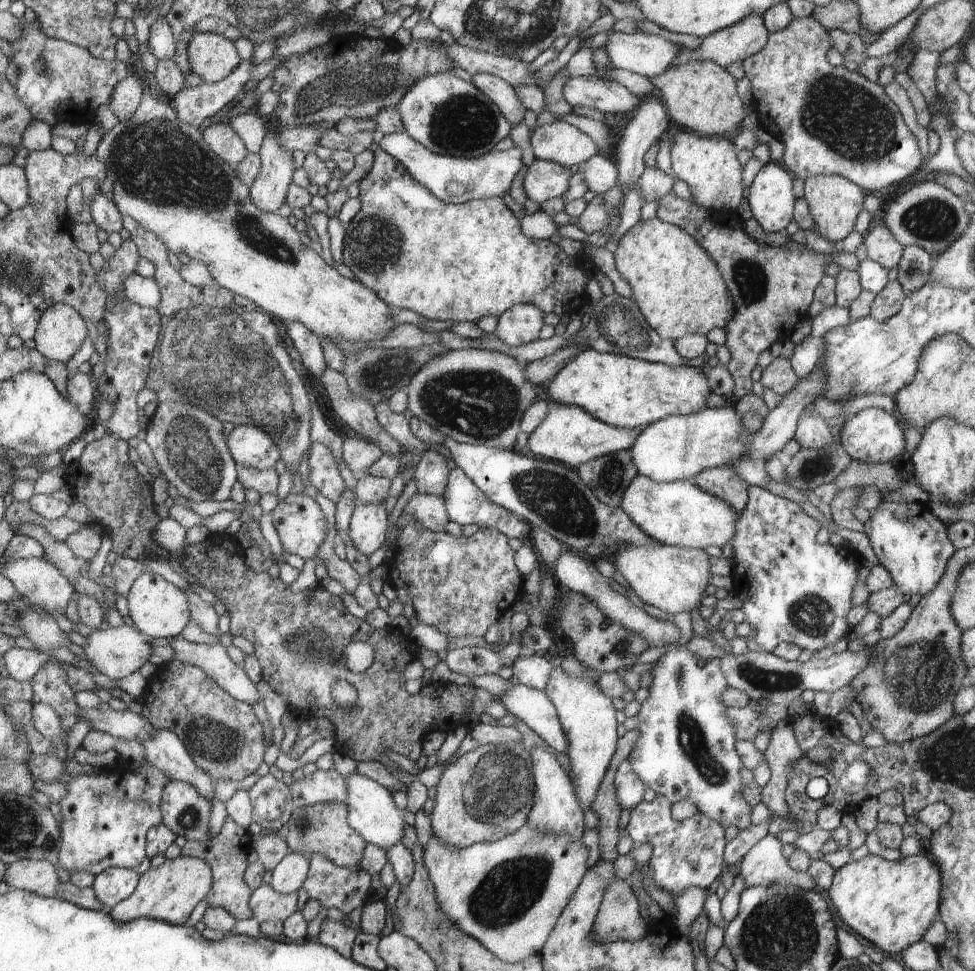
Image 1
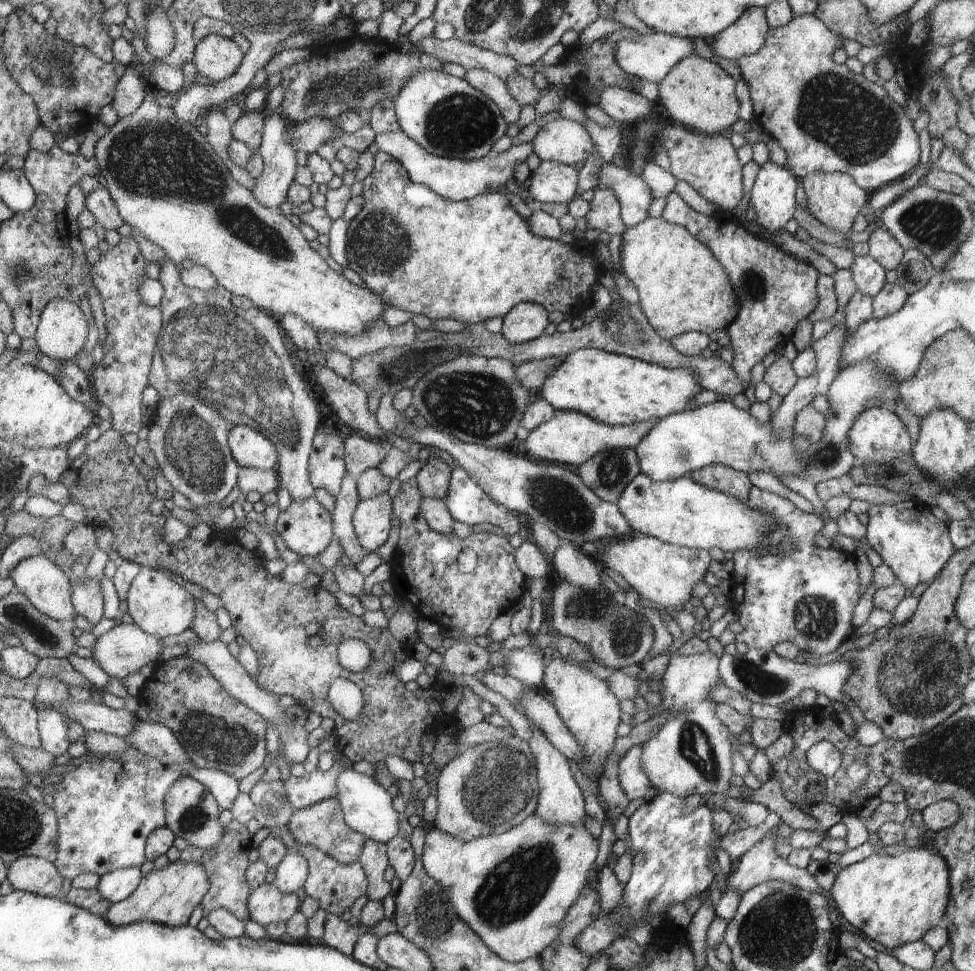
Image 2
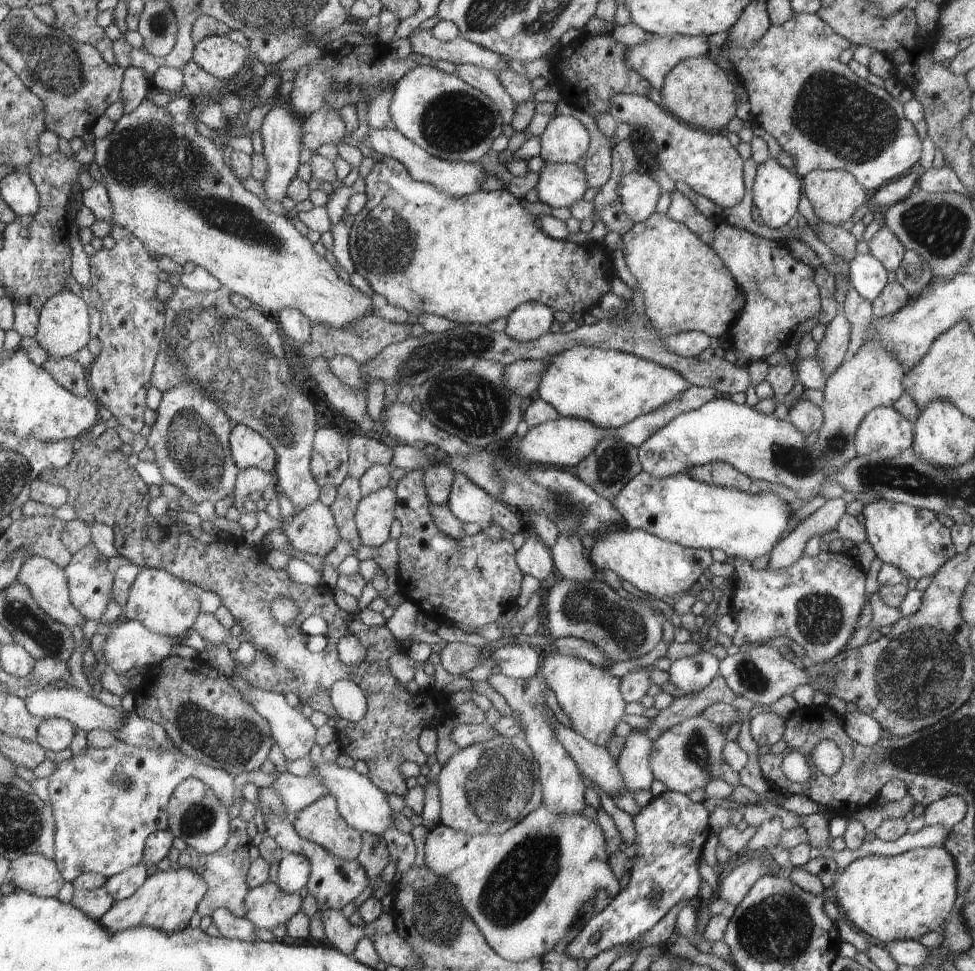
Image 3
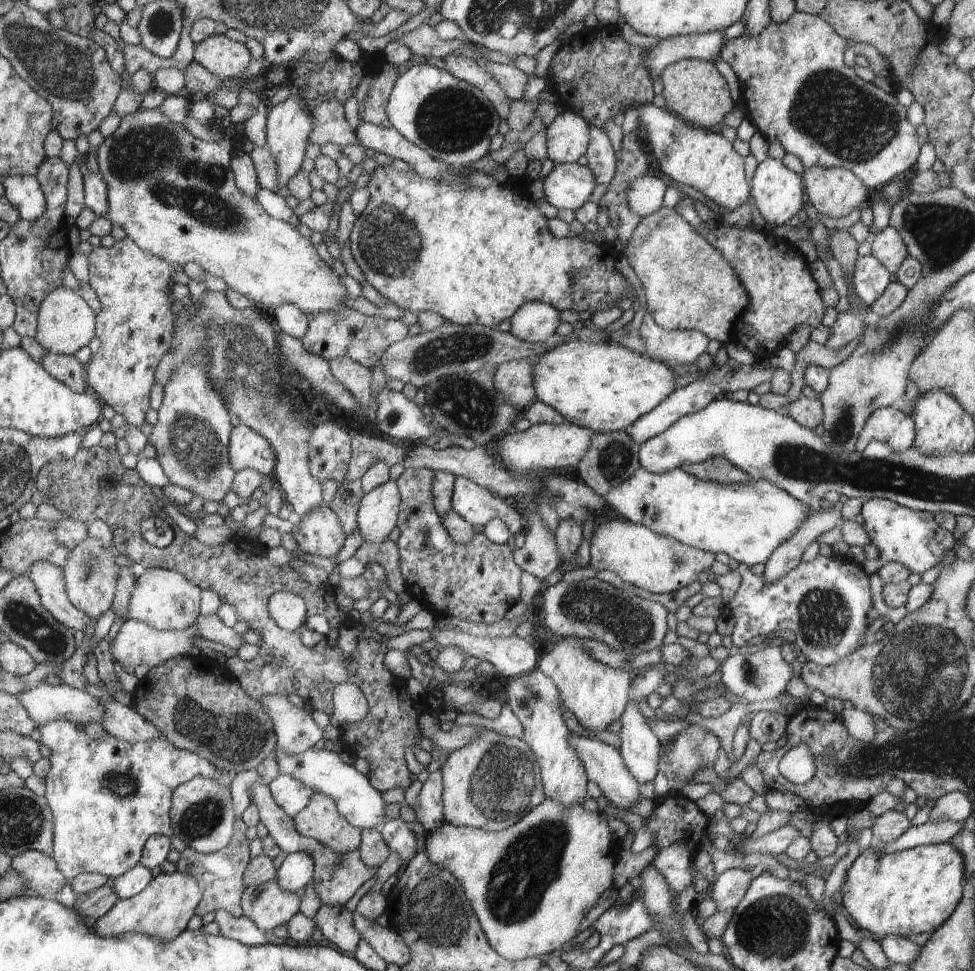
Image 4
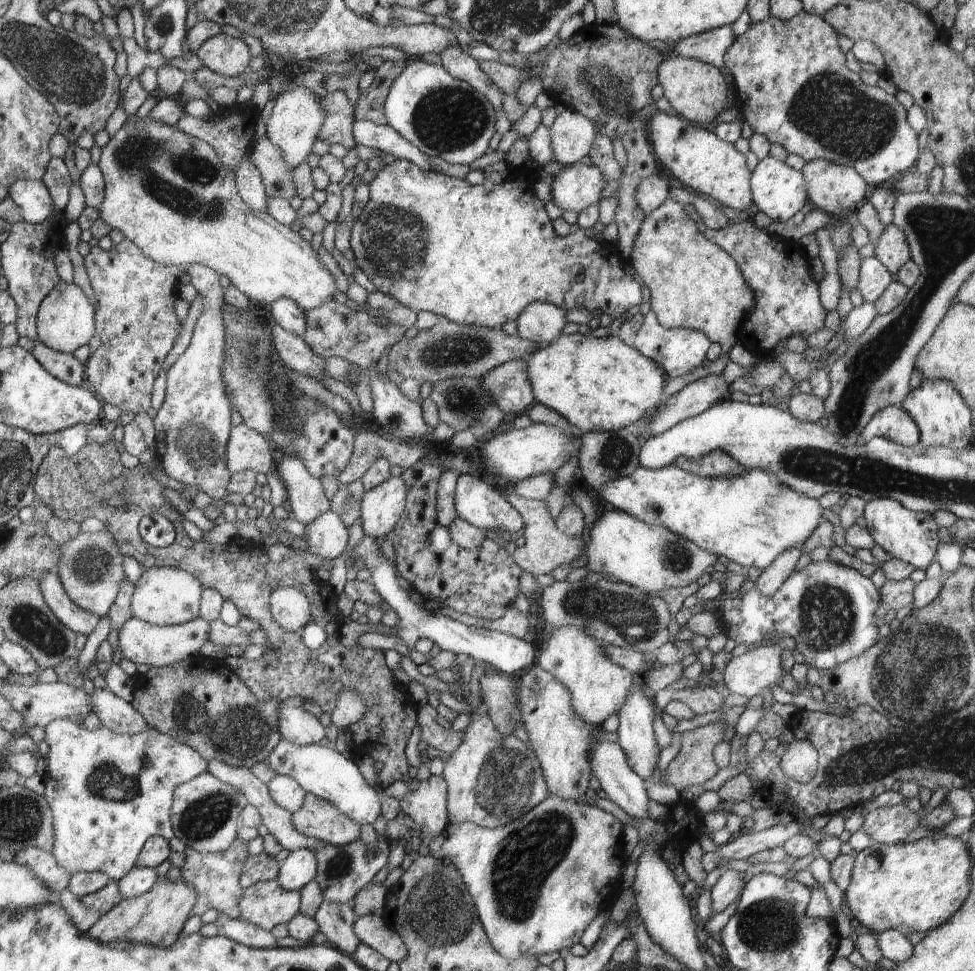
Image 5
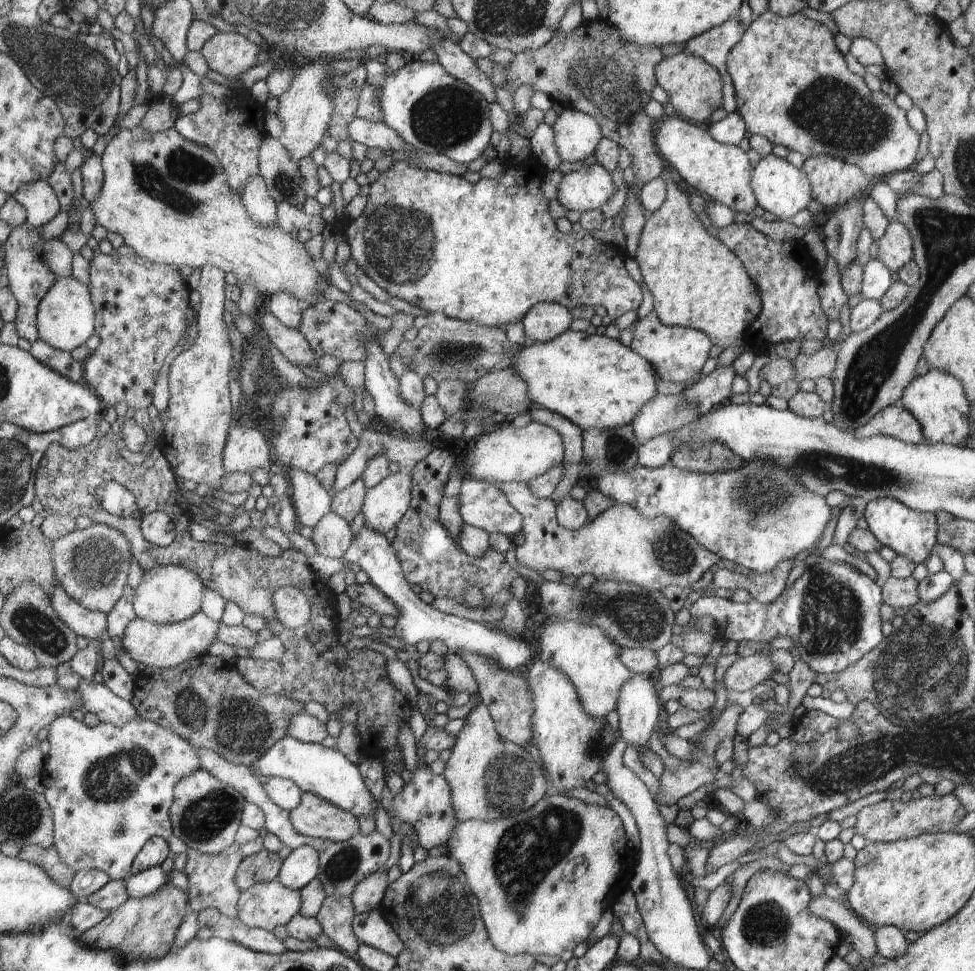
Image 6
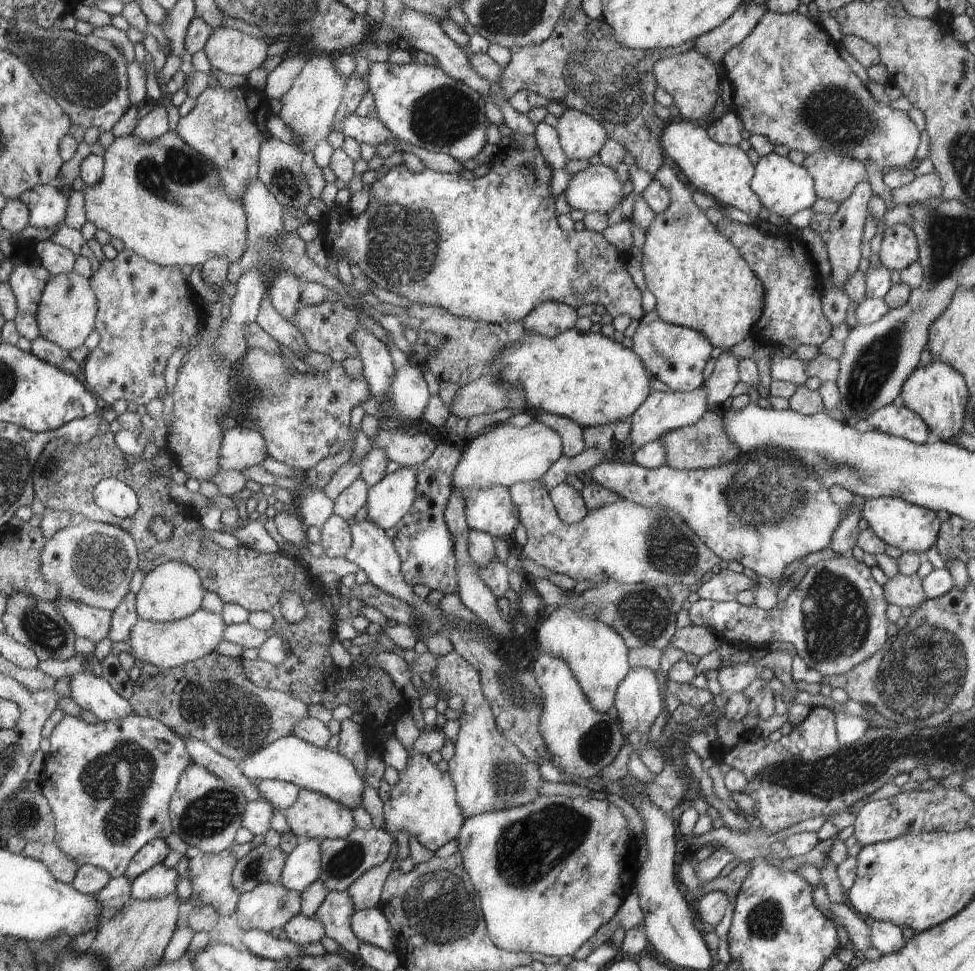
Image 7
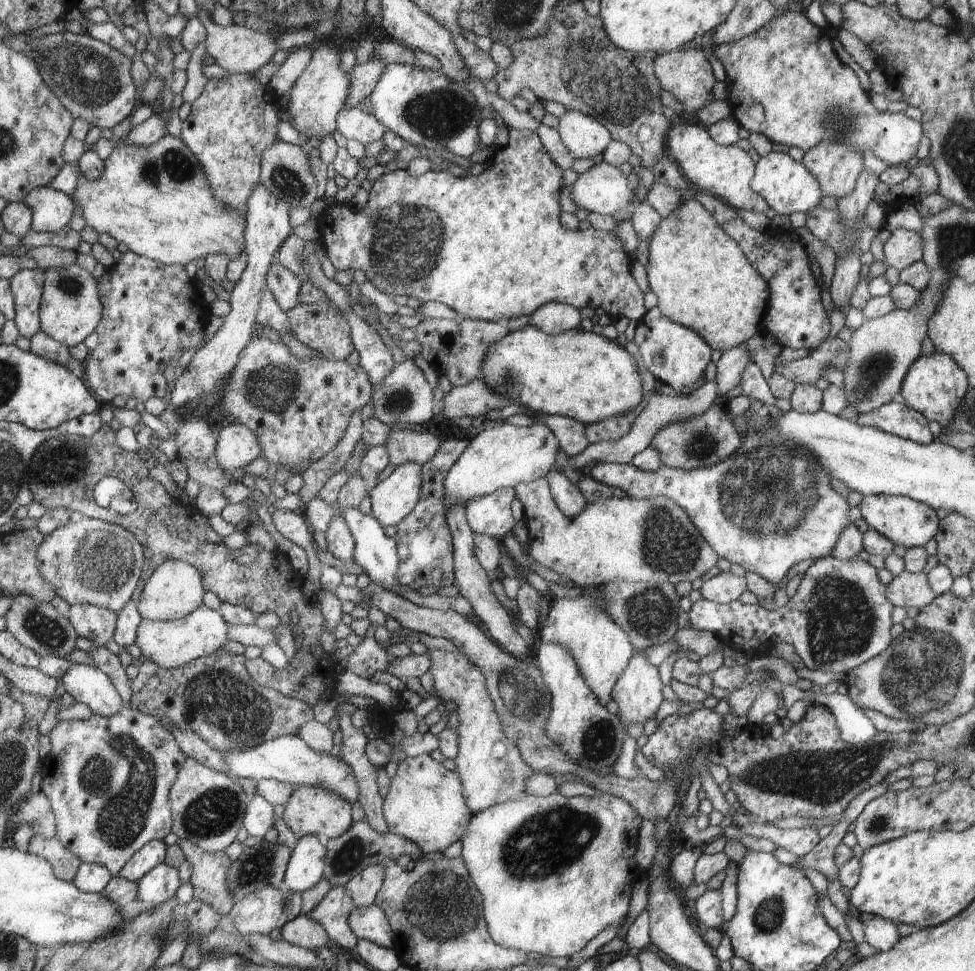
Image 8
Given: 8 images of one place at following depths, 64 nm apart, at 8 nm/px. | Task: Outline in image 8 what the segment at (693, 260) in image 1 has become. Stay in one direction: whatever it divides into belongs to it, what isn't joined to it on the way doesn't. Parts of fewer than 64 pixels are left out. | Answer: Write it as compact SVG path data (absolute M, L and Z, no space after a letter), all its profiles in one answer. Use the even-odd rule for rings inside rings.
M661 158L651 168L656 183L660 183L681 193L681 203L668 215L663 217L656 232L648 243L649 261L645 269L649 287L658 296L657 307L660 312L672 322L691 328L697 332L712 348L712 350L732 349L752 338L760 331L765 310L769 306L769 283L748 262L738 243L722 230L721 225L703 207L695 196L688 194L688 182L680 174L678 166L666 158Z

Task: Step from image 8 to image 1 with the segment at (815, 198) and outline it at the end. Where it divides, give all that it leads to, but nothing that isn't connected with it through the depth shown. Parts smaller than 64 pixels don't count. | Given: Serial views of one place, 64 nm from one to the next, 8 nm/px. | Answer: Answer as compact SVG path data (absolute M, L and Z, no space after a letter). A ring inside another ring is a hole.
M773 161L764 164L750 184L748 206L764 232L782 232L792 222L792 174Z

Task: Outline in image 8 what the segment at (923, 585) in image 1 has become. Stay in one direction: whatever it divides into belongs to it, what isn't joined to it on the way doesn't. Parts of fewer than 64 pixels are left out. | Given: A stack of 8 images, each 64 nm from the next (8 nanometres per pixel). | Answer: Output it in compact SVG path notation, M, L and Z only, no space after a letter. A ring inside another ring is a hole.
M866 495L858 506L860 517L864 518L870 529L885 535L894 544L902 544L904 548L922 548L932 538L936 538L940 530L940 520L936 509L900 495Z

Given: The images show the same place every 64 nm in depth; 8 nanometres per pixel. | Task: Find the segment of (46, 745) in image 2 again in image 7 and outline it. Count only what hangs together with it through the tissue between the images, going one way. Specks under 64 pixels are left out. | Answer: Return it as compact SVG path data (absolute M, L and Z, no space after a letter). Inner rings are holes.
M136 712L126 717L124 721L98 721L96 724L87 723L80 717L66 715L54 726L49 736L50 750L46 754L44 770L40 778L37 780L42 789L42 794L49 801L50 808L55 816L55 837L53 842L64 854L67 854L79 868L84 865L92 865L104 869L111 878L124 877L133 858L146 844L153 838L160 837L165 839L173 832L169 815L169 804L177 789L177 784L182 772L187 766L193 764L193 758L190 750L187 749L185 740L177 732L170 730L165 723L158 719L140 716Z

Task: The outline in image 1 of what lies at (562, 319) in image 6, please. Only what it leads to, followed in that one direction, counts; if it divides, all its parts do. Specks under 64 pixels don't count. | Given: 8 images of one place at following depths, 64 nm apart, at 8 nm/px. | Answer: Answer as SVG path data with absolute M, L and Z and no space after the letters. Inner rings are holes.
M518 304L498 317L494 336L504 340L508 346L519 346L534 342L539 338L544 312L532 304Z

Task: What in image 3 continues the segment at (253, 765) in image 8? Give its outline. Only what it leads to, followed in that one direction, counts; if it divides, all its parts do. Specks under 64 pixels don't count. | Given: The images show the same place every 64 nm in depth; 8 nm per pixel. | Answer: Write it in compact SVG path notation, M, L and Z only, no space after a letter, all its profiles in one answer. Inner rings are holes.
M309 754L303 759L286 761L288 773L299 777L314 775L329 788L329 794L337 799L338 807L345 817L345 821L354 830L384 837L383 835L394 827L394 818L392 818L390 804L388 804L388 796L386 796L385 791L374 784L369 776L358 774L354 768L338 768L335 762L328 764L323 758L319 763L313 764L309 759Z

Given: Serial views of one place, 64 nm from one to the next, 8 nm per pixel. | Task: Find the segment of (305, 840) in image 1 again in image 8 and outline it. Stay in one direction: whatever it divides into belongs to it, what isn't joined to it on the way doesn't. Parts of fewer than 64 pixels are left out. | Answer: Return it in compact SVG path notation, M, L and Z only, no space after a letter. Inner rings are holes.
M298 787L285 805L284 822L298 838L316 835L325 841L340 837L353 826L352 805L341 796L320 787Z

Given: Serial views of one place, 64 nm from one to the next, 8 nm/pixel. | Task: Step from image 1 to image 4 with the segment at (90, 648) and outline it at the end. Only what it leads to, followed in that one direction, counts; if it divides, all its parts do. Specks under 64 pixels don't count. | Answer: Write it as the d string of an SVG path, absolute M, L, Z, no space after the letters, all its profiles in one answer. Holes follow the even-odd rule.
M128 619L121 626L114 640L111 642L112 658L123 668L136 668L140 664L148 664L150 668L161 665L169 658L186 655L193 646L194 638L198 636L195 625L181 631L159 631L154 627L136 619Z

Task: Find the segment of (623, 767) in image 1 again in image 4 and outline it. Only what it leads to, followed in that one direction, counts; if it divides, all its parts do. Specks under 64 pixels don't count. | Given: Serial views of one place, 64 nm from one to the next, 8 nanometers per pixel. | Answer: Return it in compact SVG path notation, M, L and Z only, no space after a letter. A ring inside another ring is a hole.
M629 701L625 714L620 718L622 730L619 732L619 746L628 772L638 783L653 782L658 774L658 757L661 741L647 726L645 718L638 710L639 701Z

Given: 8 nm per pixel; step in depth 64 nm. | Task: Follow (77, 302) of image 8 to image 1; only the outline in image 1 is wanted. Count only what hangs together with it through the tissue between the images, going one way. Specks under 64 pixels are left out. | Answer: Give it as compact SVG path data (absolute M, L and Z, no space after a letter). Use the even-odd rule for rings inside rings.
M54 304L42 314L33 340L45 359L68 363L90 342L90 320L72 306Z

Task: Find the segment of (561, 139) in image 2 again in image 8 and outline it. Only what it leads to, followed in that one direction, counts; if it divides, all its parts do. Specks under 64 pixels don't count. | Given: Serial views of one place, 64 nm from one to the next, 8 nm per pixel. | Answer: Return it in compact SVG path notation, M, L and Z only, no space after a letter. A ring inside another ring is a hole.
M567 110L559 118L556 129L574 159L603 154L613 140L609 129L599 119L575 110Z

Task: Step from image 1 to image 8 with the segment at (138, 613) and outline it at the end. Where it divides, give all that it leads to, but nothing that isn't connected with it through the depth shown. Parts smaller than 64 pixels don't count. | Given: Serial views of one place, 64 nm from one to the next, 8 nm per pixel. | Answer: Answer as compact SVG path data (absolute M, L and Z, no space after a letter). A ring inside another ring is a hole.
M170 559L158 566L148 577L138 600L137 609L143 619L151 621L178 620L193 613L203 604L205 591L204 584L201 582L201 573L197 567L184 561Z

